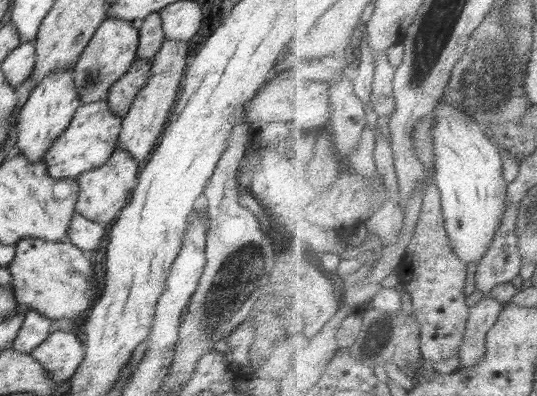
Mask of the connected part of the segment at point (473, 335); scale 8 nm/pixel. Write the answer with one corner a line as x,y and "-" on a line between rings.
488,293
472,307
468,334
460,355
463,360
462,369
469,371
487,357
487,336
498,323
503,309
504,304

